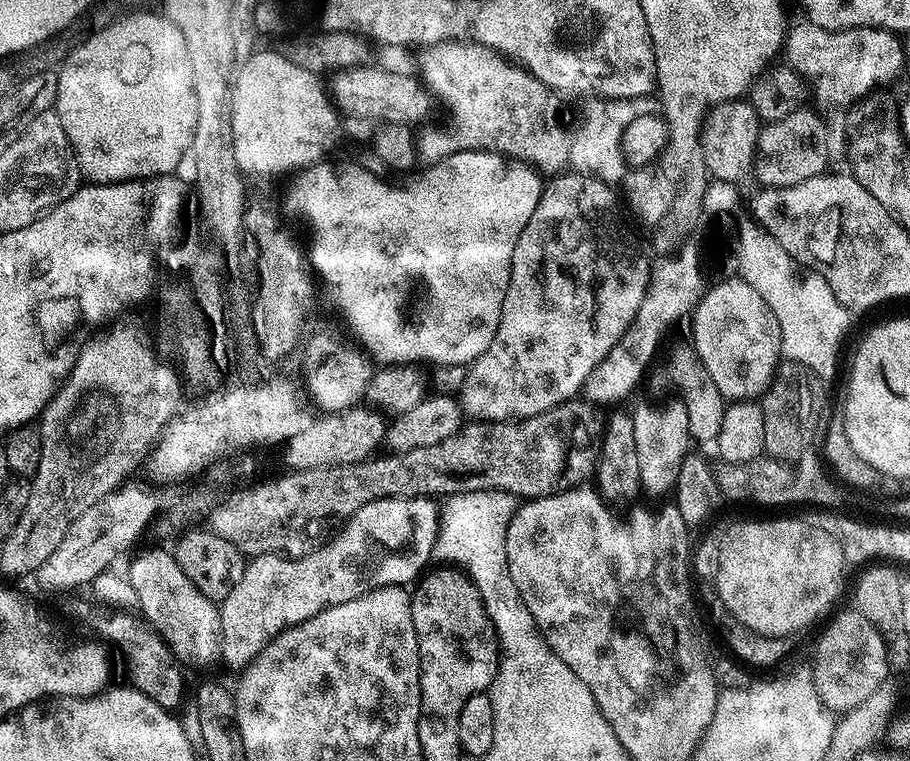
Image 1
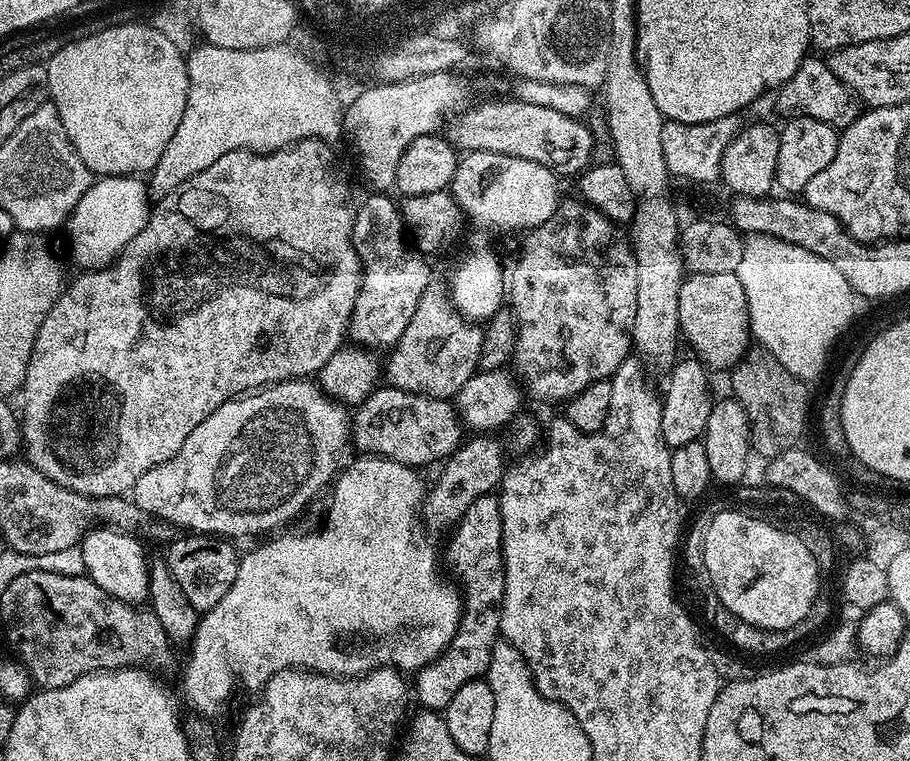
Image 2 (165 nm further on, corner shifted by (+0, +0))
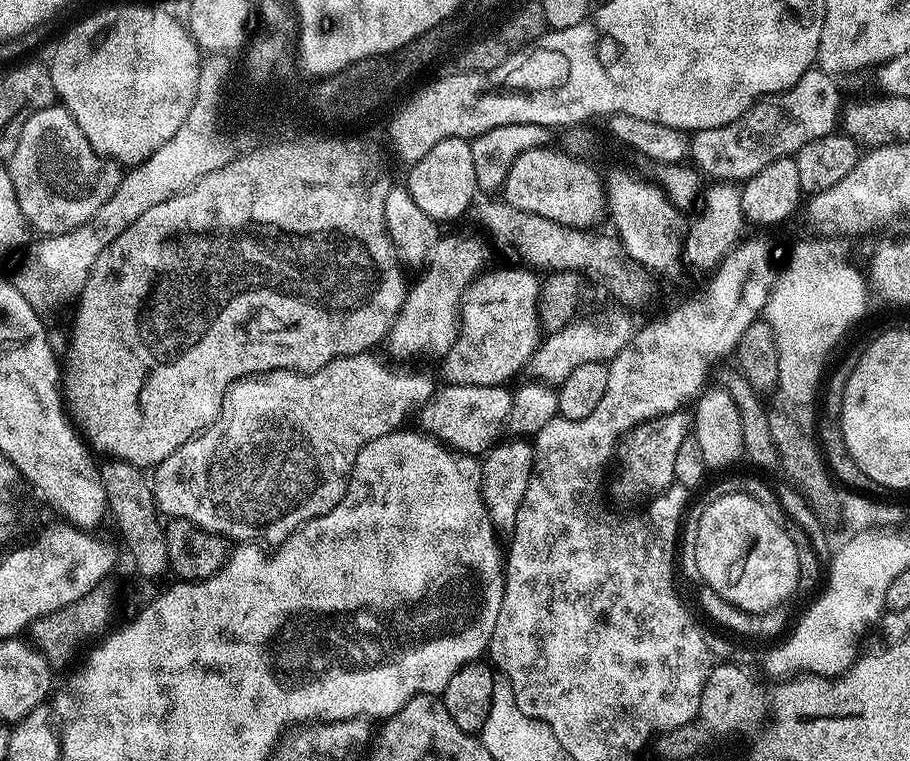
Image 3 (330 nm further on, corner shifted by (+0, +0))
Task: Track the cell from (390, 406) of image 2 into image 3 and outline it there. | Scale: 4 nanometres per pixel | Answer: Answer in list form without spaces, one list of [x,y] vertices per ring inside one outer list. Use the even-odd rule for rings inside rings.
[[[444,384],[437,387],[419,409],[419,427],[433,440],[457,452],[480,458],[501,439],[500,431],[505,431],[511,409],[512,392],[507,387]]]

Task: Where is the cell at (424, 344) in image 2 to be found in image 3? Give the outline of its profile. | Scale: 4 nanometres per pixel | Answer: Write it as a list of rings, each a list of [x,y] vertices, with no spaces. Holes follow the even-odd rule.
[[[504,266],[481,272],[465,289],[460,302],[460,316],[456,341],[442,358],[444,364],[444,384],[462,386],[504,386],[525,369],[528,359],[536,353],[542,343],[542,331],[536,306],[539,302],[541,281],[535,271],[519,266]]]

